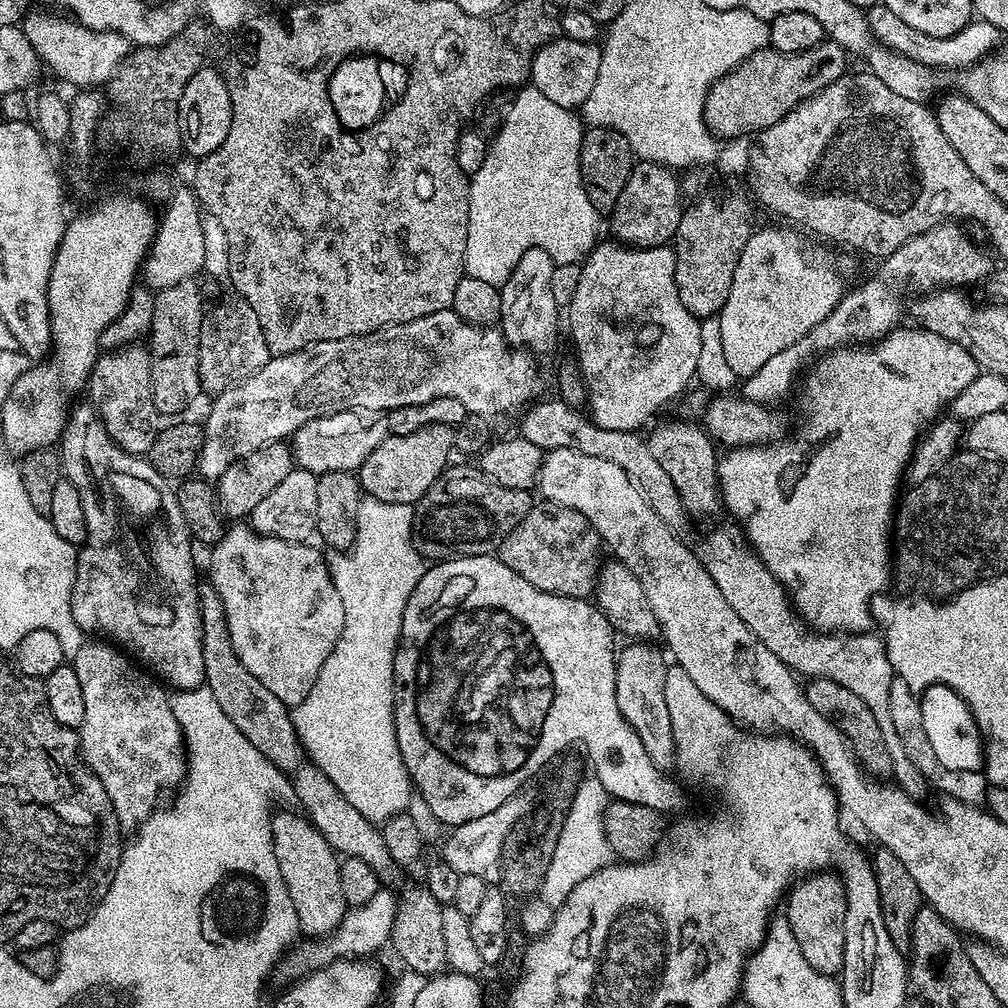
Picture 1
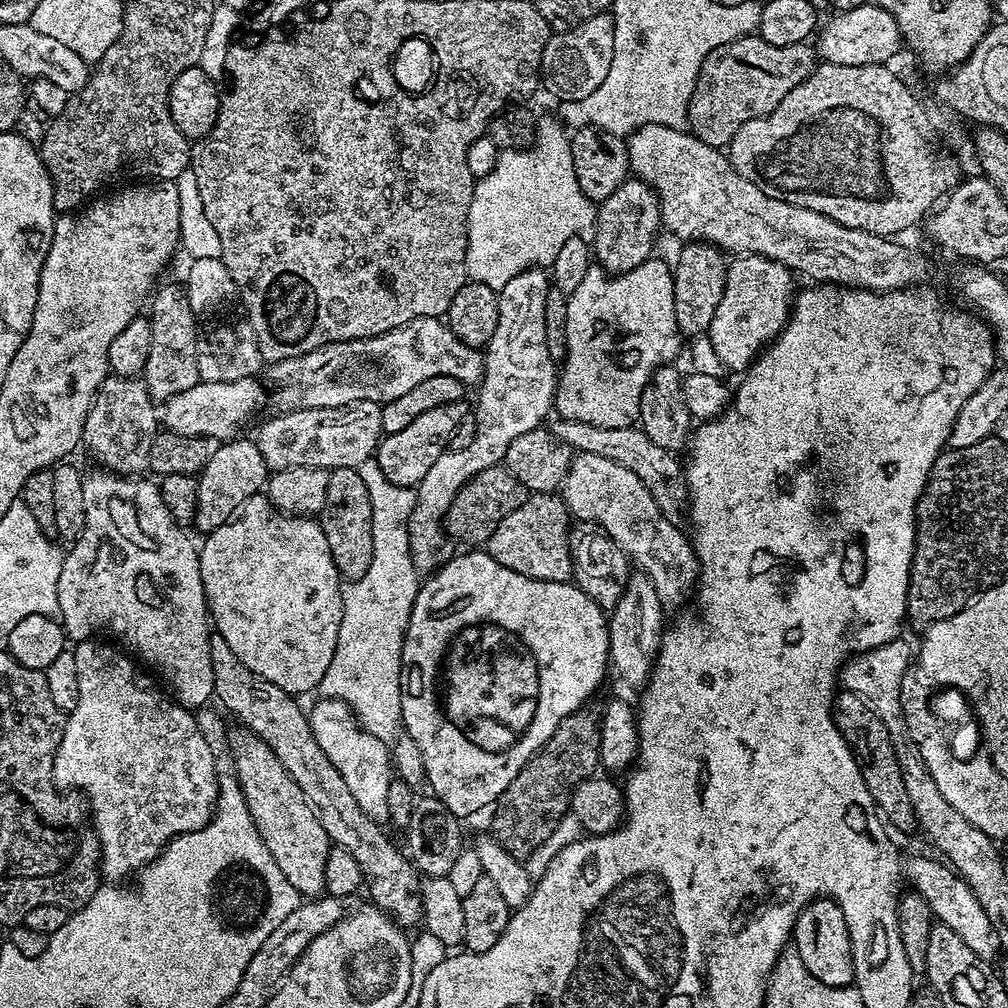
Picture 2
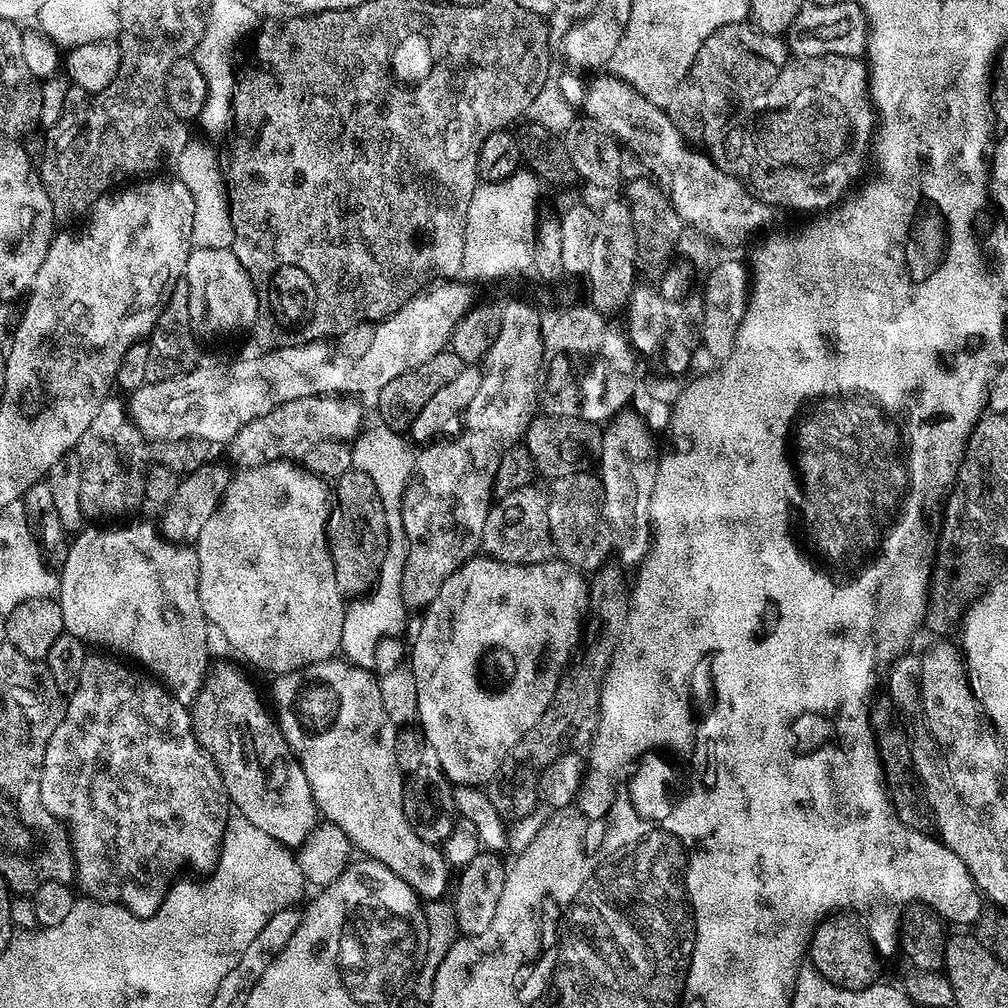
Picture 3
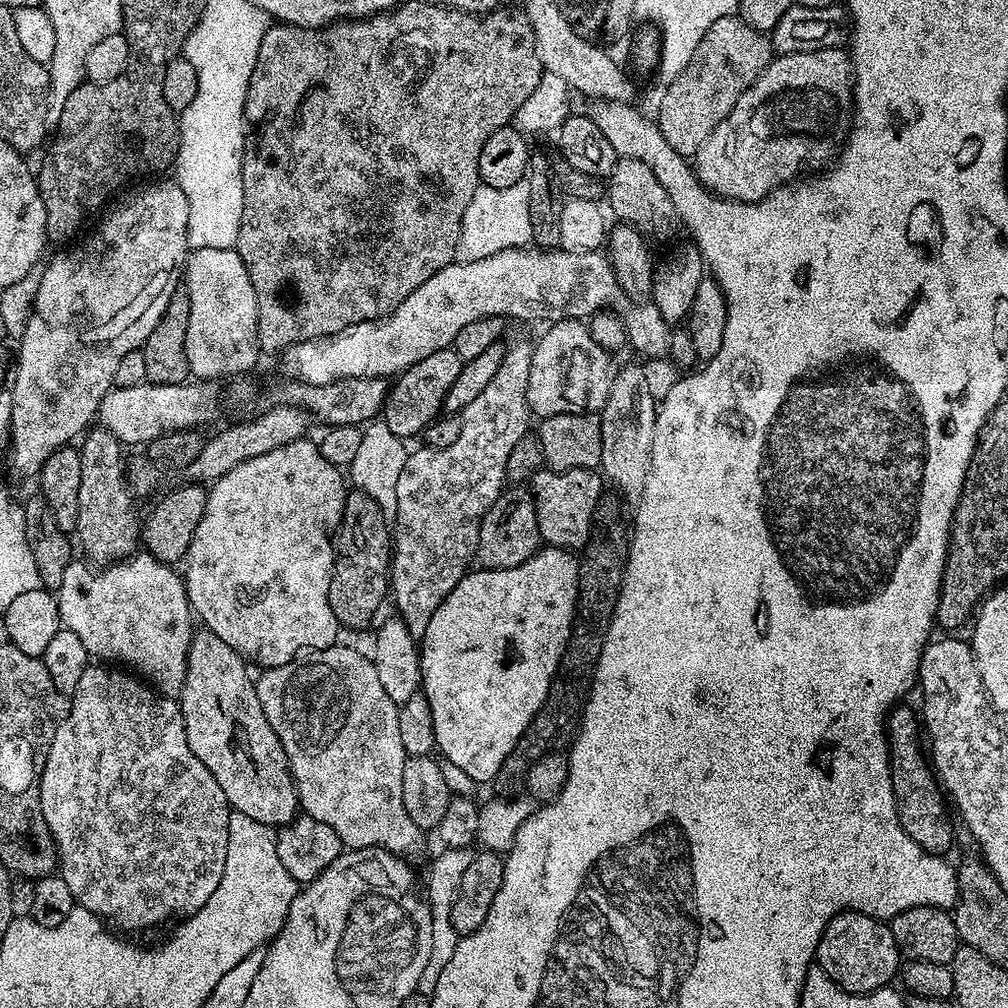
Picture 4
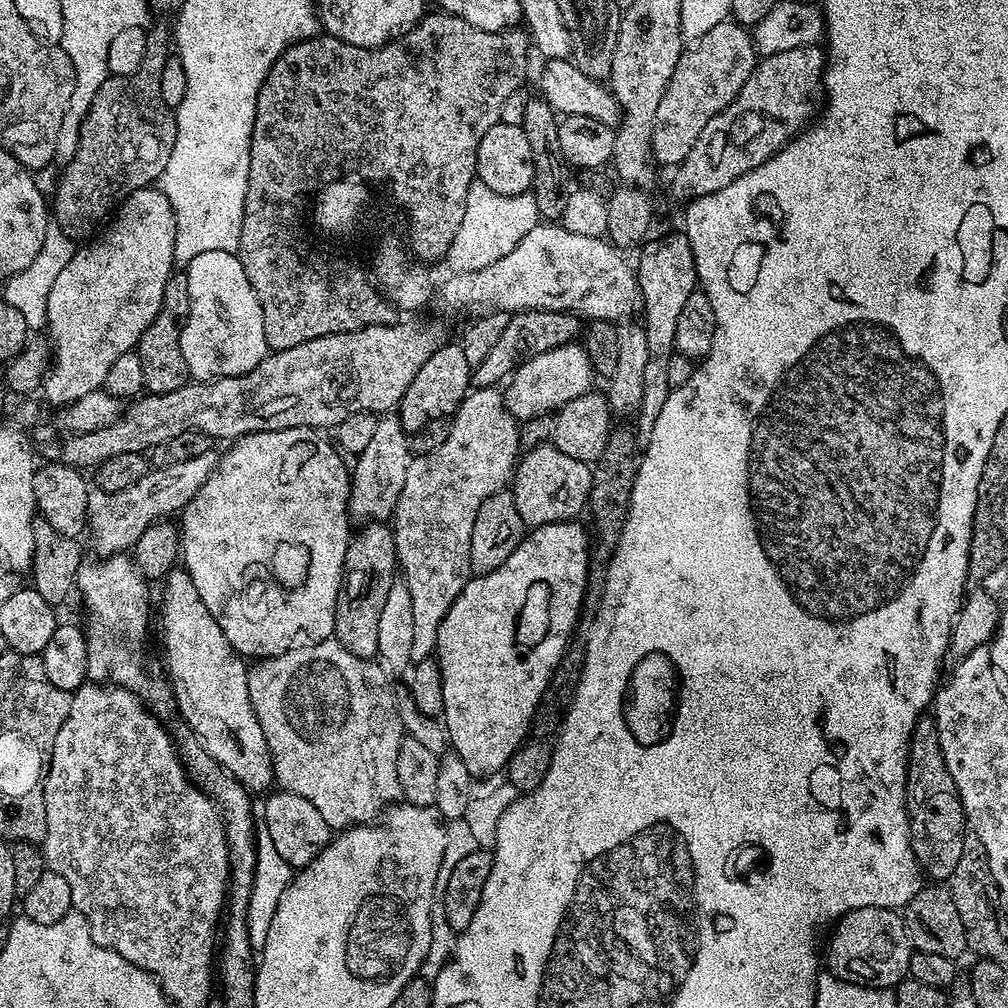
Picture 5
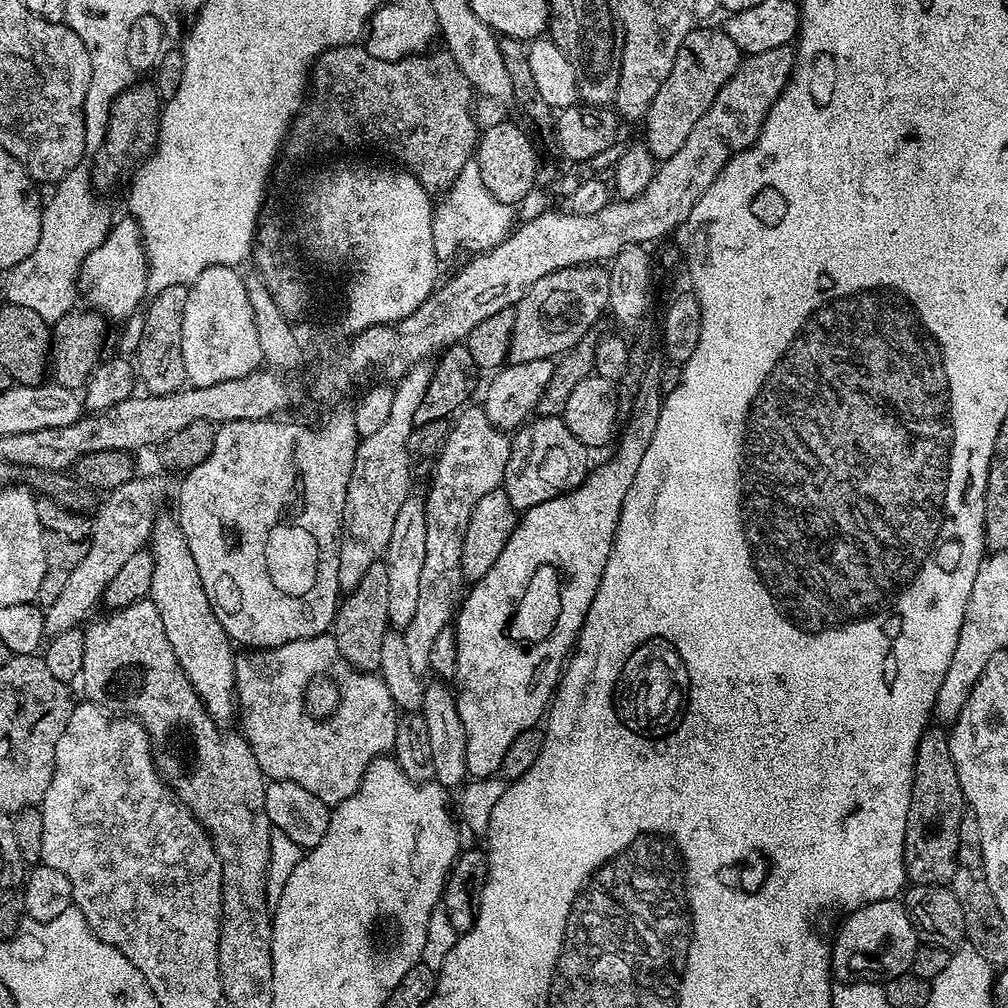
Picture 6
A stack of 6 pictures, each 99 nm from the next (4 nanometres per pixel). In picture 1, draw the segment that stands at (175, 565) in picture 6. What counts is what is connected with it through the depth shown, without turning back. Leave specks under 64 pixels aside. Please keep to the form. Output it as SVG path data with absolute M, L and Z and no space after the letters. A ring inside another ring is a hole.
M277 811L272 818L274 858L278 858L278 870L282 870L282 882L290 890L290 902L294 902L294 914L299 931L308 938L319 938L333 932L342 922L346 903L340 878L341 861L338 854L322 838L320 831L299 811Z

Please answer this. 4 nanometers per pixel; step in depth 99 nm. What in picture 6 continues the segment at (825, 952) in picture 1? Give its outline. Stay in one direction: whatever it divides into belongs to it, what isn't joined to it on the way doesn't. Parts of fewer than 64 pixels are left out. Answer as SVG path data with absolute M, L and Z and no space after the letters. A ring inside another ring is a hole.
M899 899L870 902L847 913L835 929L832 942L832 970L835 979L840 982L876 982L881 979L879 976L891 978L911 969L917 947L916 931Z

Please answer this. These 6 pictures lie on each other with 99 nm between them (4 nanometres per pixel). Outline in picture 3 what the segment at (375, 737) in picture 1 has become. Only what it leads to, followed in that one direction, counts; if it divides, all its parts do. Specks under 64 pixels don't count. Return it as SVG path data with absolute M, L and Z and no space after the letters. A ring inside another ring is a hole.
M383 422L369 425L351 441L352 466L370 476L374 486L378 486L378 494L382 498L382 506L386 514L388 527L388 549L382 562L382 570L378 574L376 584L371 592L353 599L347 605L342 622L342 642L340 652L343 659L360 668L371 669L375 658L375 648L384 637L399 637L404 623L410 616L409 609L404 607L402 598L402 574L408 553L408 545L404 542L402 526L402 498L408 489L408 481L414 471L411 459L407 460L408 450L399 431L384 425Z

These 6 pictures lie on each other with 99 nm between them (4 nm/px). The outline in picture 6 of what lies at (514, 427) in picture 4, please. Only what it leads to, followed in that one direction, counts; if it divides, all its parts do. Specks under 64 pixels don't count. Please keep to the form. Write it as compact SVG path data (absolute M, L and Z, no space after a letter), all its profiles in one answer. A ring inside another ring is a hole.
M465 407L455 417L446 442L435 457L428 493L422 496L426 518L426 558L419 579L414 618L402 630L411 669L419 678L429 671L430 649L443 628L453 623L466 588L462 574L462 538L466 538L470 514L478 498L503 485L506 462L510 462L512 457L511 439L495 428L490 418L486 418L483 407L472 407Z

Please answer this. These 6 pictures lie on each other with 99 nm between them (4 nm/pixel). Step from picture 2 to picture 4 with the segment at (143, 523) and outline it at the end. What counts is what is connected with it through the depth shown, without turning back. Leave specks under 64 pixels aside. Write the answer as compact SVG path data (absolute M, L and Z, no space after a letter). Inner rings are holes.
M143 550L99 570L83 559L73 559L72 563L66 566L66 574L62 574L62 582L55 593L60 623L63 627L74 630L78 638L82 638L82 646L86 646L89 657L101 656L104 659L101 661L115 662L120 666L133 664L137 668L135 671L161 696L179 697L186 682L188 651L194 635L194 613L188 602L183 575L176 571L173 565L163 564Z

